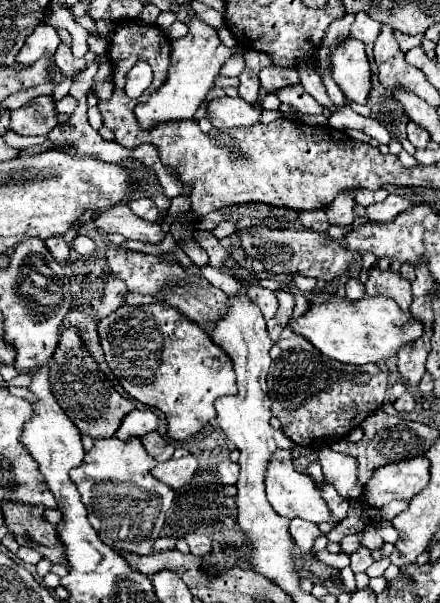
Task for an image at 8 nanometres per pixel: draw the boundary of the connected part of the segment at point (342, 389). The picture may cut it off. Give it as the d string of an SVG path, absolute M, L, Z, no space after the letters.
M290 336L286 340L278 340L272 350L270 350L270 356L272 356L272 366L270 366L270 372L268 372L268 390L270 390L270 398L272 398L272 414L282 422L282 432L296 444L296 446L304 446L304 448L310 448L310 450L320 450L324 446L330 446L338 440L342 440L350 430L358 428L378 406L384 404L386 400L386 392L388 392L388 376L378 368L378 364L364 364L362 368L354 368L354 364L338 364L338 360L330 360L328 356L322 356L306 338L302 336Z

